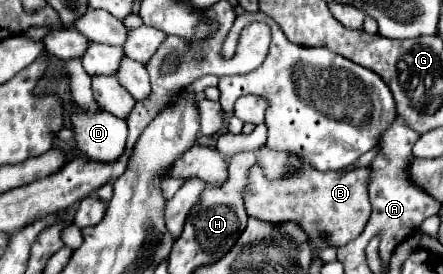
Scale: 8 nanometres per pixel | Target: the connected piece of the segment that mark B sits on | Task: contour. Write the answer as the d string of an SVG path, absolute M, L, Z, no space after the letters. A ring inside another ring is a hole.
M255 164L249 168L247 186L243 190L245 210L251 218L259 218L271 224L297 222L307 234L307 244L319 252L329 246L345 246L357 238L371 214L367 198L367 186L371 180L371 166L361 168L339 168L339 170L311 170L303 166L279 178L267 178L263 166Z

